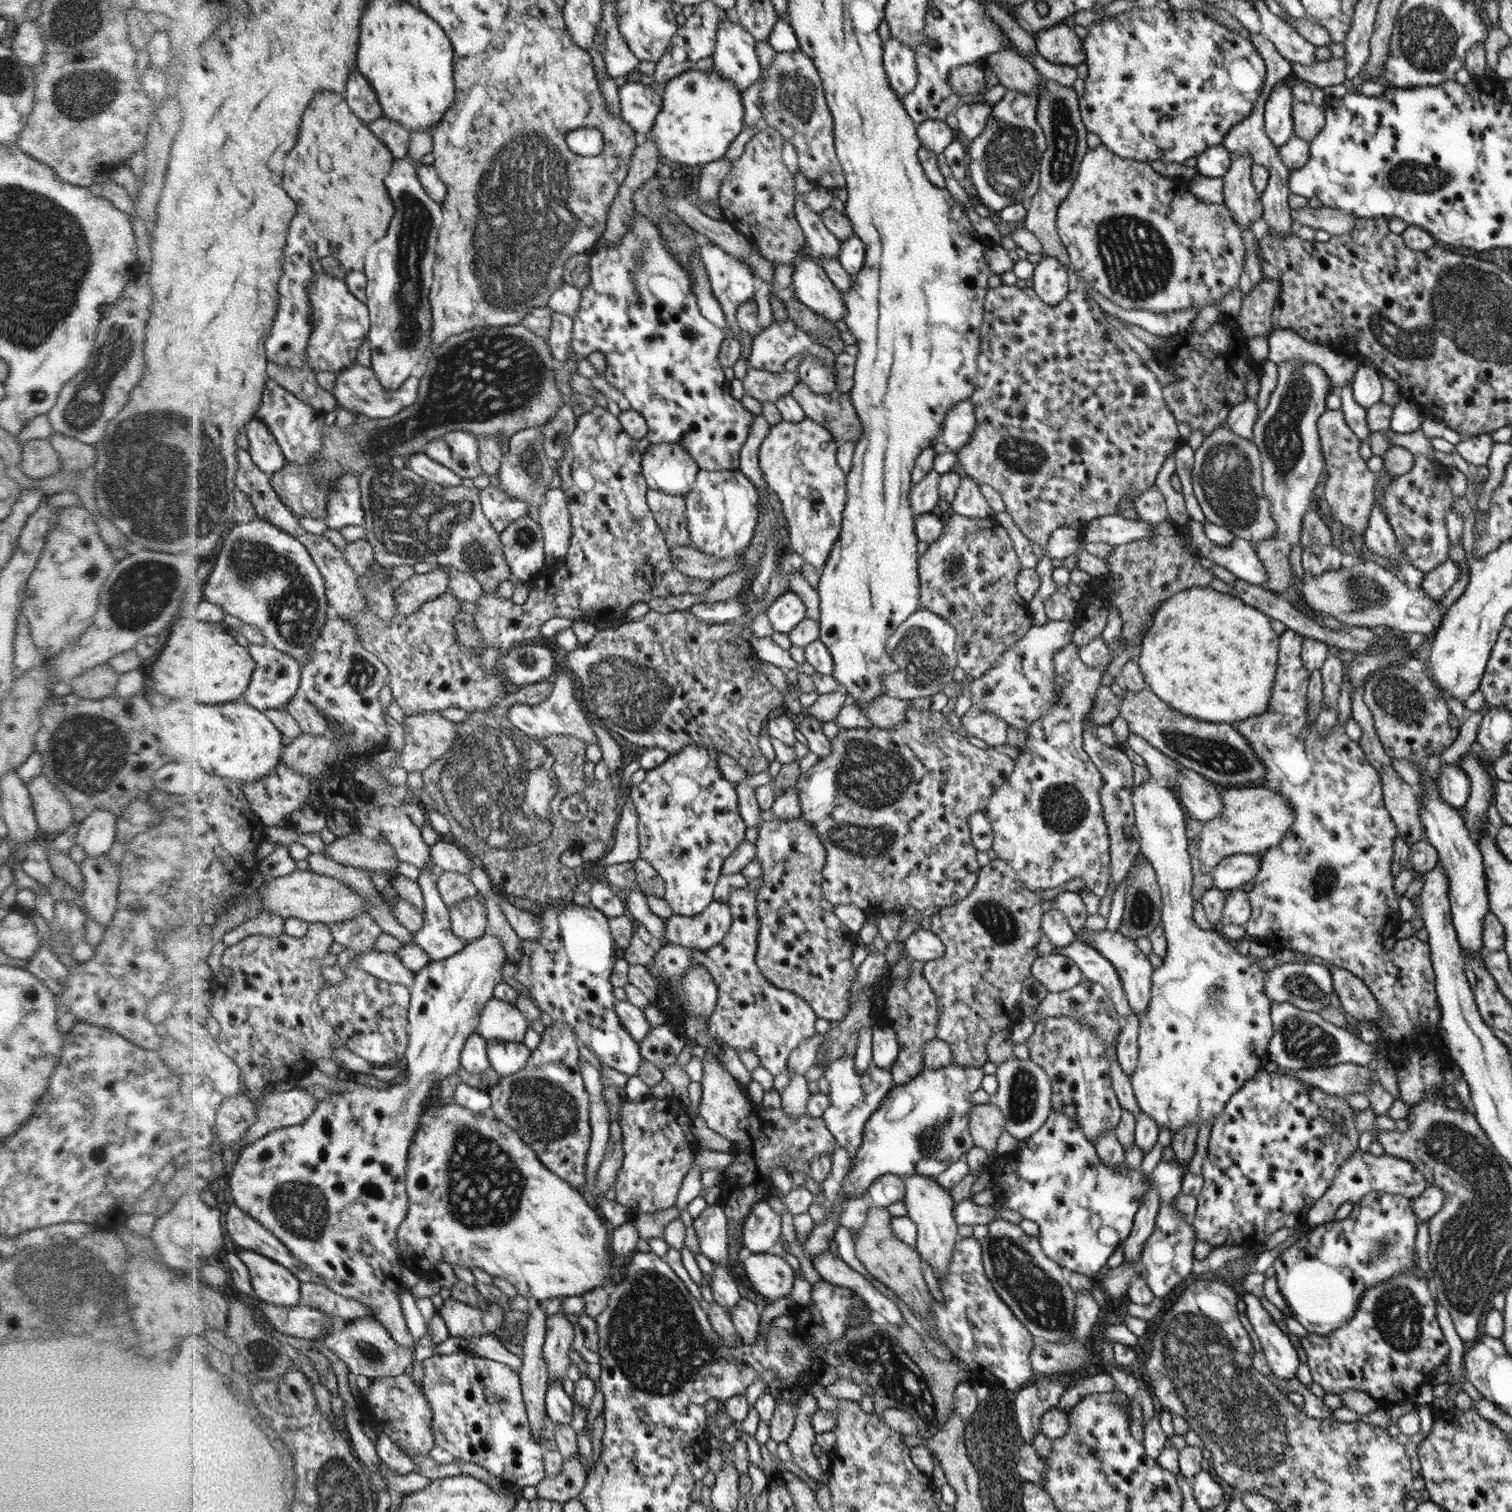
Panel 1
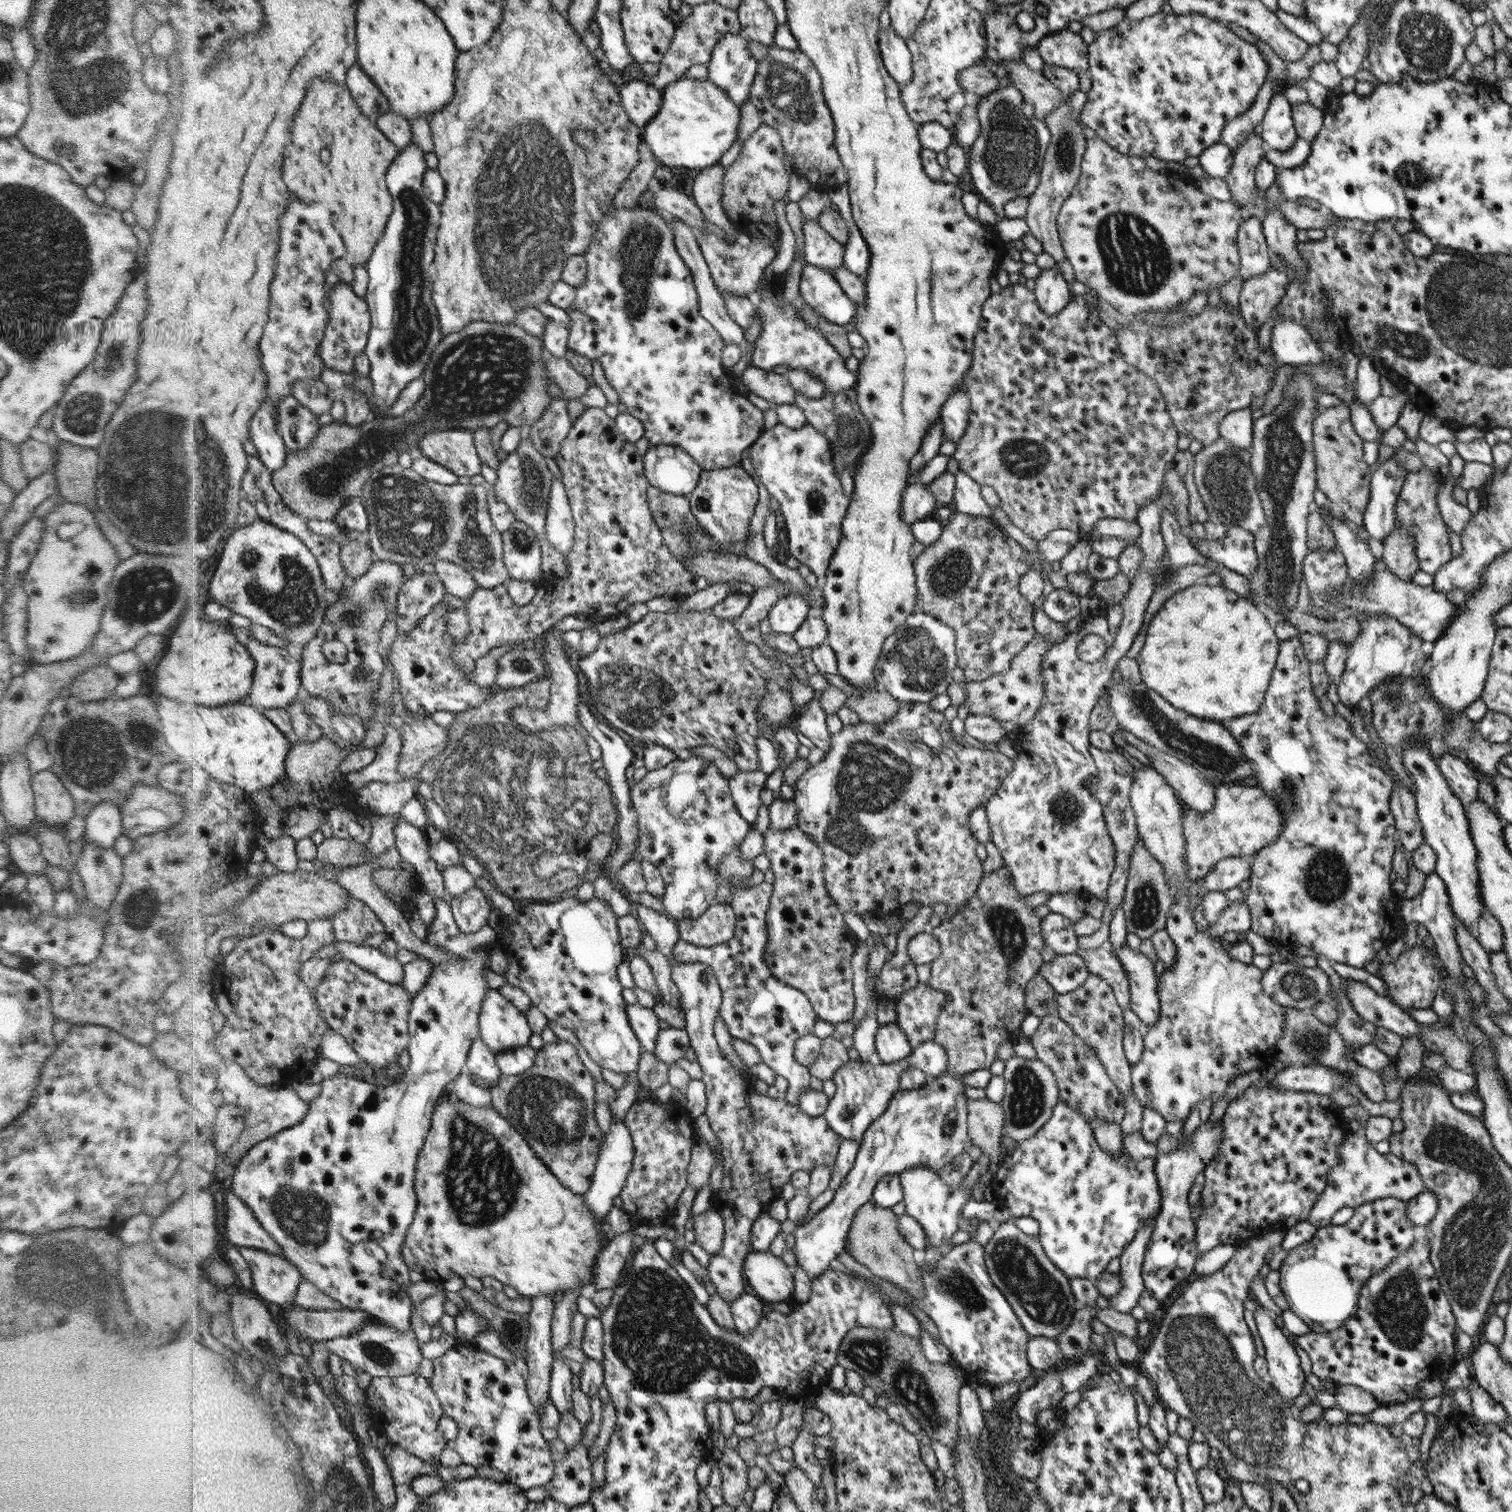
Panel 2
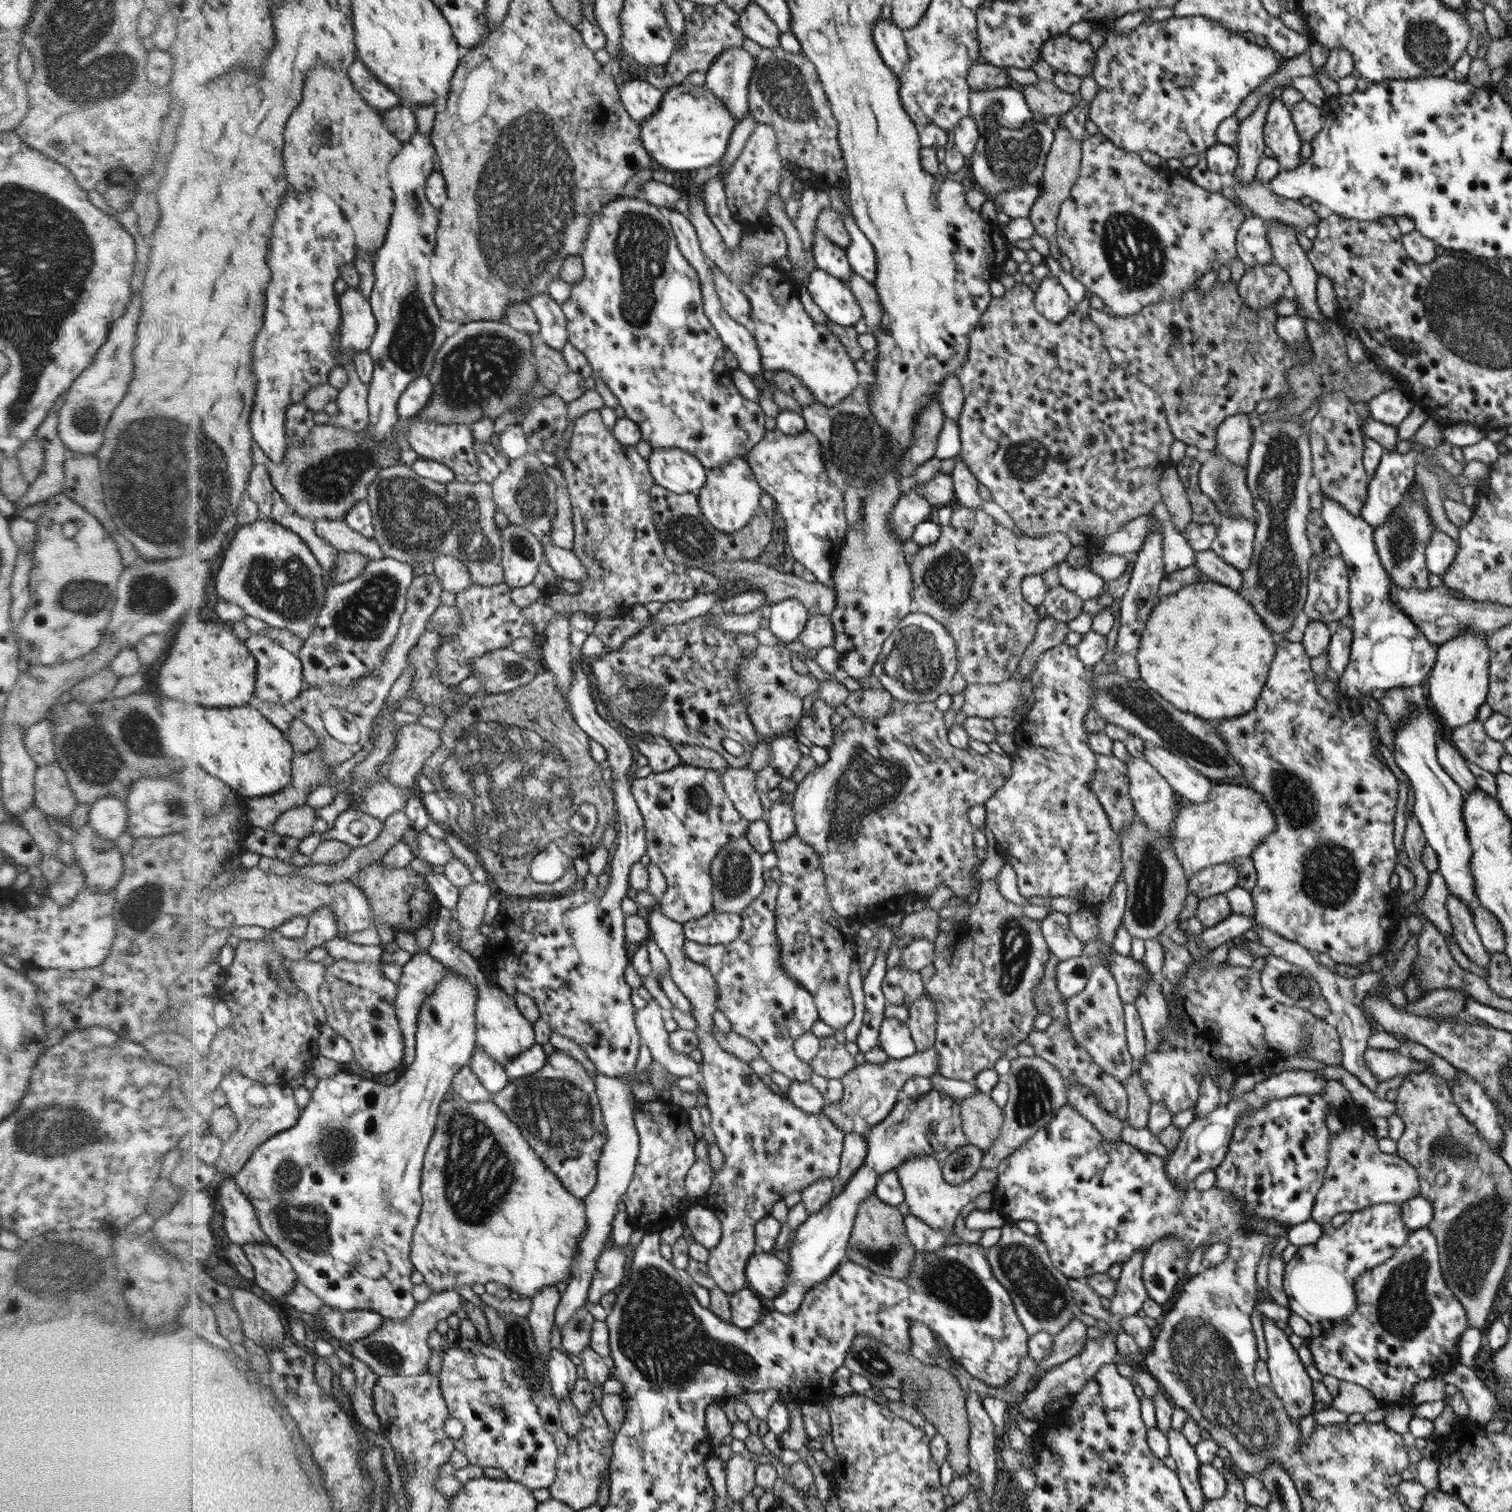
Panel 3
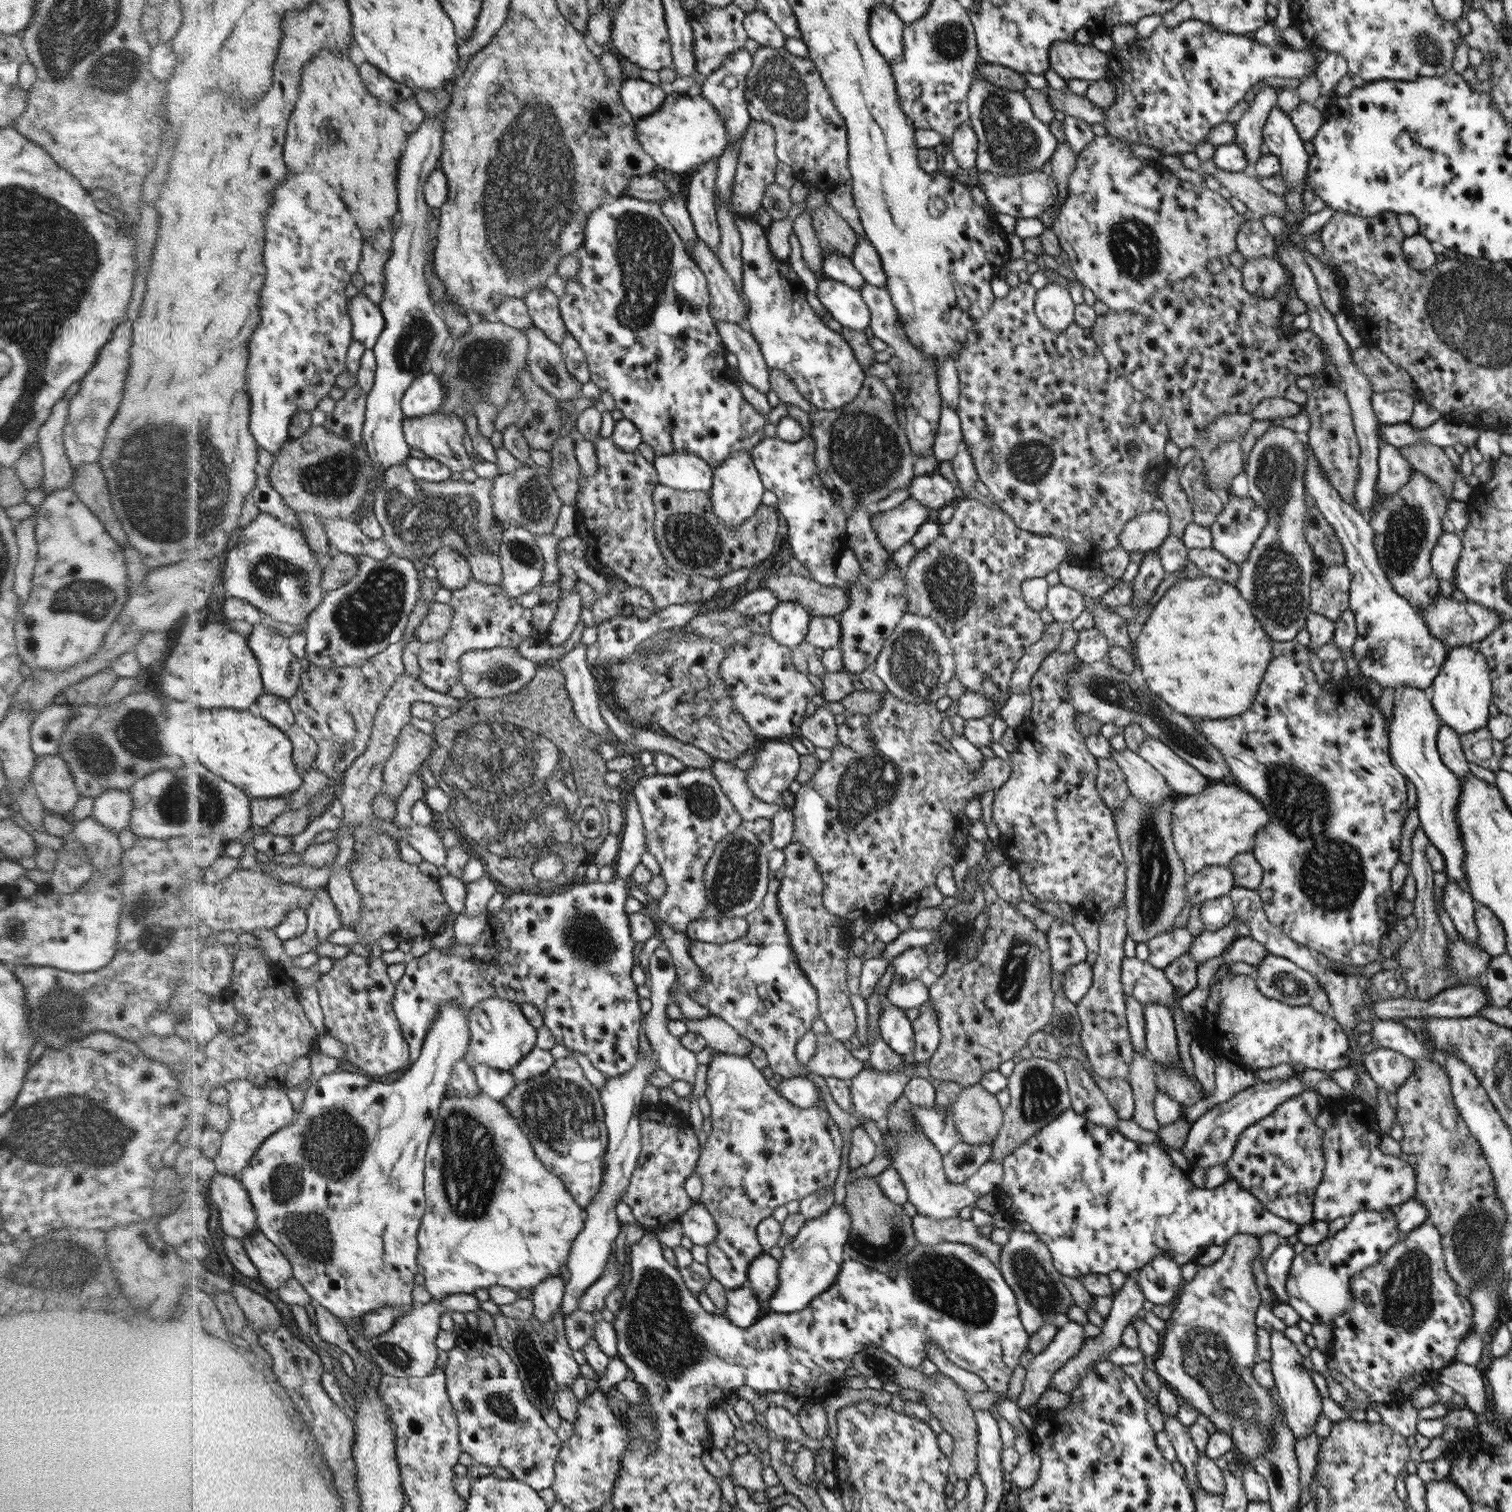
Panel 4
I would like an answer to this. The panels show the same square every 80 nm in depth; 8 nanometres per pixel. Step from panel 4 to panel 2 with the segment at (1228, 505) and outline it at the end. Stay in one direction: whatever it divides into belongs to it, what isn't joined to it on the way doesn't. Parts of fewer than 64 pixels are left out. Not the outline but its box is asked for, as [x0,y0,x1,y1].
[1195,526,1258,577]

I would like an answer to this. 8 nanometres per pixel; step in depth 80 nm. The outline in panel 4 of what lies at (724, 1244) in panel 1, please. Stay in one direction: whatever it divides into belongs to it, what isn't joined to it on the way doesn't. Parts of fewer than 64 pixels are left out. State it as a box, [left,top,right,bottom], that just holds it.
[678,1202,718,1246]

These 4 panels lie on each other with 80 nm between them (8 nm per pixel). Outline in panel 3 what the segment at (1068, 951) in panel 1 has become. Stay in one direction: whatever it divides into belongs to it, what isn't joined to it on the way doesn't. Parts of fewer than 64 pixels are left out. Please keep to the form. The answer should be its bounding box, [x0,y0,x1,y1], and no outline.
[1108,953,1152,1004]

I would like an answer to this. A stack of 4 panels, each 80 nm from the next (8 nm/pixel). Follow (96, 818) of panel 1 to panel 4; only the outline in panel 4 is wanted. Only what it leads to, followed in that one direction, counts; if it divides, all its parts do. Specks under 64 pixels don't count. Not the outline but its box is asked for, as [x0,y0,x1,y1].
[93,789,133,834]

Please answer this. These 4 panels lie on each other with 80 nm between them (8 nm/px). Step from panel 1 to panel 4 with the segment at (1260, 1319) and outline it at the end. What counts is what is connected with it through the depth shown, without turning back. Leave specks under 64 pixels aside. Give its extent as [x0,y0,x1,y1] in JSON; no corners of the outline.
[1271,1331,1323,1438]

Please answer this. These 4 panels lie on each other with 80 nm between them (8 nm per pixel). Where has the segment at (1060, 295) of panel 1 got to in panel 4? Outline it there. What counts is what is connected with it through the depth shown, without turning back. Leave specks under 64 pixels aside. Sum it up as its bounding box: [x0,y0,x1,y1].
[1035,283,1074,333]

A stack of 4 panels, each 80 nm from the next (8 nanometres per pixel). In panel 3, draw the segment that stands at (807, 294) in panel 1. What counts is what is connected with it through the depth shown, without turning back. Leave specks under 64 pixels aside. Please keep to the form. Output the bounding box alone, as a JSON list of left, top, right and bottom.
[806,268,863,327]

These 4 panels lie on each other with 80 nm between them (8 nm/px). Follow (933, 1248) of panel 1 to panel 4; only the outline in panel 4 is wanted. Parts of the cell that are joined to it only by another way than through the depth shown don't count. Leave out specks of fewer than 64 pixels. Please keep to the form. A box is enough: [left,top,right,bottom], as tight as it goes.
[887,1104,1004,1220]

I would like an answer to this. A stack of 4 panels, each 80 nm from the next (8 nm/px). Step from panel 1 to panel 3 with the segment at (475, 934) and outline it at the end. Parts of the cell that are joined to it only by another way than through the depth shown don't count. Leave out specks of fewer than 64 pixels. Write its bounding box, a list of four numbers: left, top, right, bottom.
[454,882,493,929]

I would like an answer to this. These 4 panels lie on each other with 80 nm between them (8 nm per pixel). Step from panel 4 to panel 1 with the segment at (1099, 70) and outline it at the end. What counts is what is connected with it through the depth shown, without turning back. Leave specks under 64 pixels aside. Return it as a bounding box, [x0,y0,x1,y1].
[1033,22,1084,68]

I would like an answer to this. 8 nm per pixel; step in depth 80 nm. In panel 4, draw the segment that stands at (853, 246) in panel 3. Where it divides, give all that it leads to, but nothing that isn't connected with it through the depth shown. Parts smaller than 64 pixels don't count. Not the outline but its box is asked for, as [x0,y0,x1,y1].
[851,233,887,288]

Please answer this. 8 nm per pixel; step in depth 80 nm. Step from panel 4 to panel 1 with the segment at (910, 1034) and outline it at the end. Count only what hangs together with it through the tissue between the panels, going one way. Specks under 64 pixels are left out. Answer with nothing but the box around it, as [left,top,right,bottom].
[872,1025,900,1068]

